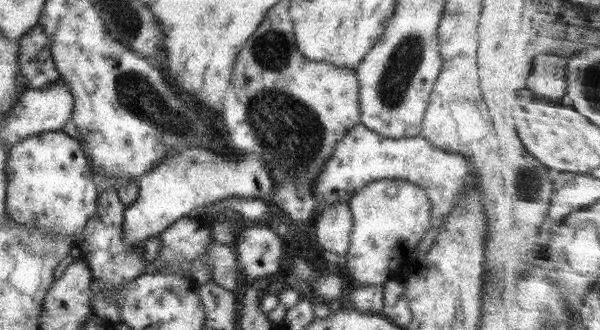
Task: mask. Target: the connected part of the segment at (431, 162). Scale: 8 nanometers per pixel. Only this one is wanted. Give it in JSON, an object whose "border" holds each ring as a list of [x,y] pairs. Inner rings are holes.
{"border":[[[359,124],[336,144],[330,159],[315,181],[312,195],[321,208],[330,203],[349,203],[357,189],[381,179],[403,179],[419,185],[430,201],[433,218],[429,227],[430,233],[427,233],[416,247],[418,257],[426,253],[435,242],[438,228],[447,221],[456,202],[460,200],[465,181],[469,177],[467,162],[468,159],[462,154],[438,149],[421,136],[403,139],[382,138],[382,135],[374,134],[366,126]]]}

